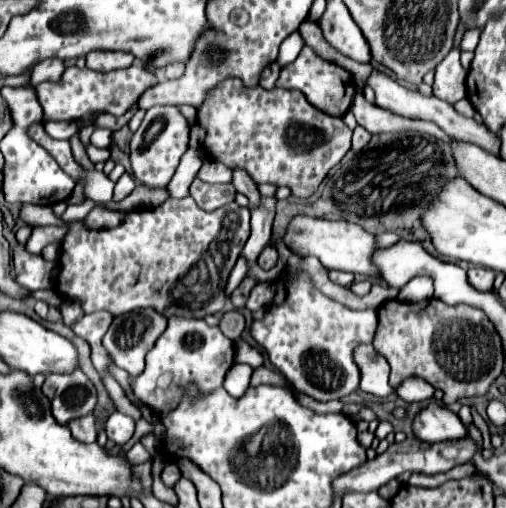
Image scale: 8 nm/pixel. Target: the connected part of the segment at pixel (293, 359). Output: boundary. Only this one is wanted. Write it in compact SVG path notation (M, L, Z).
M302 270L296 276L282 272L282 276L276 280L276 294L270 308L266 310L262 320L252 322L250 334L266 350L270 362L292 382L292 386L298 392L308 394L316 400L340 400L358 388L360 368L354 360L354 350L360 344L372 344L376 328L378 328L376 308L350 310L348 306L324 296L314 286L310 274Z

